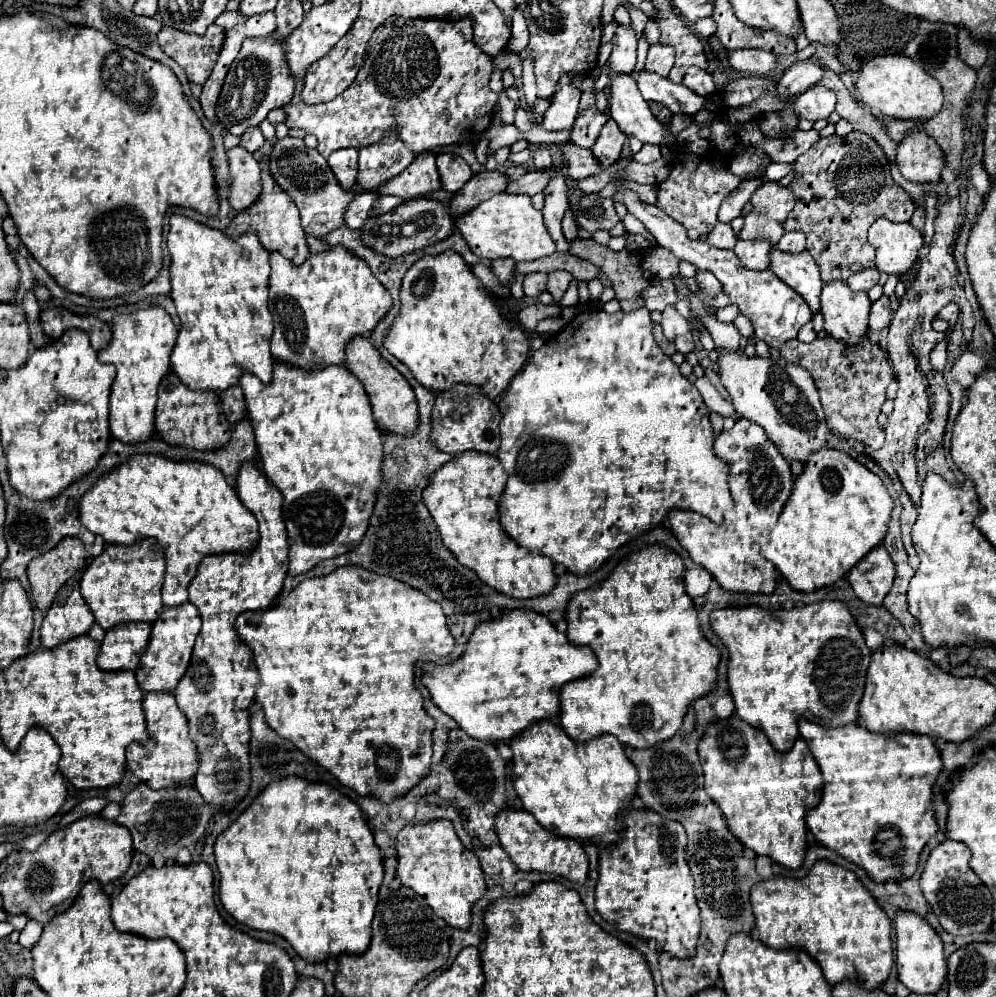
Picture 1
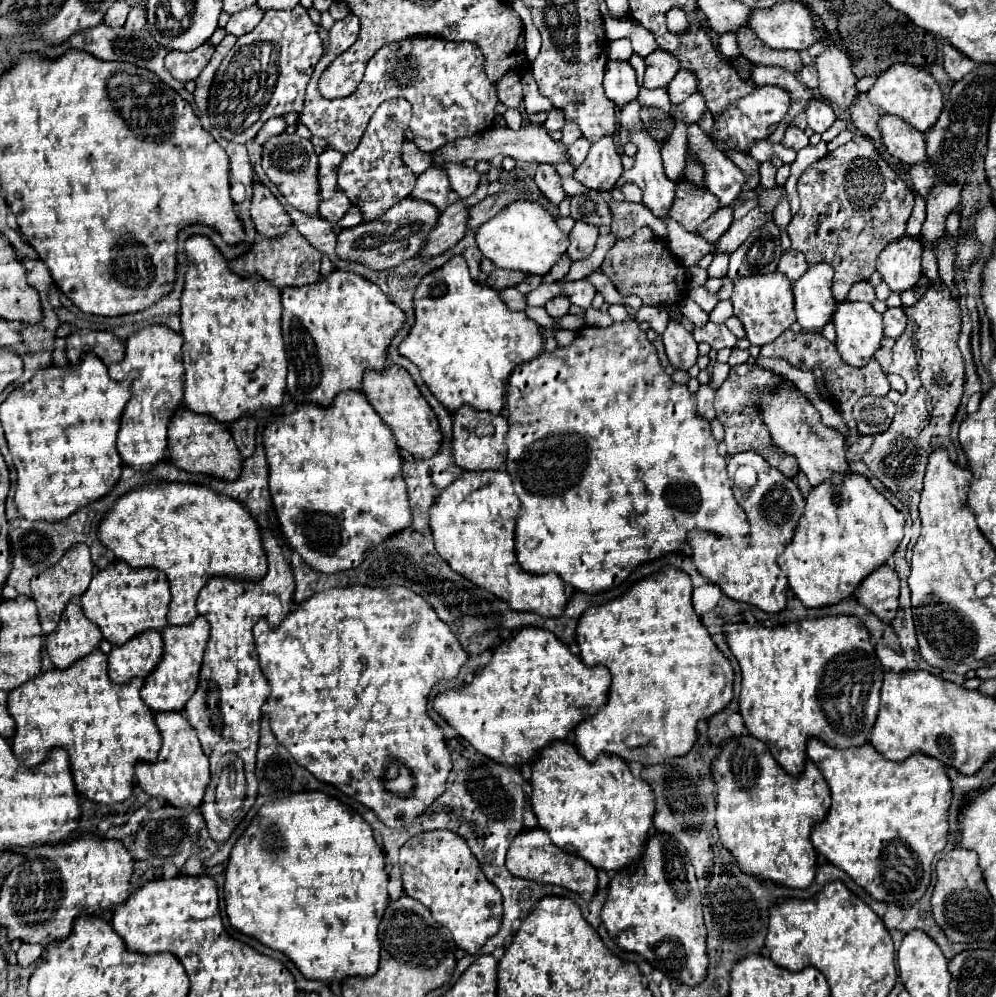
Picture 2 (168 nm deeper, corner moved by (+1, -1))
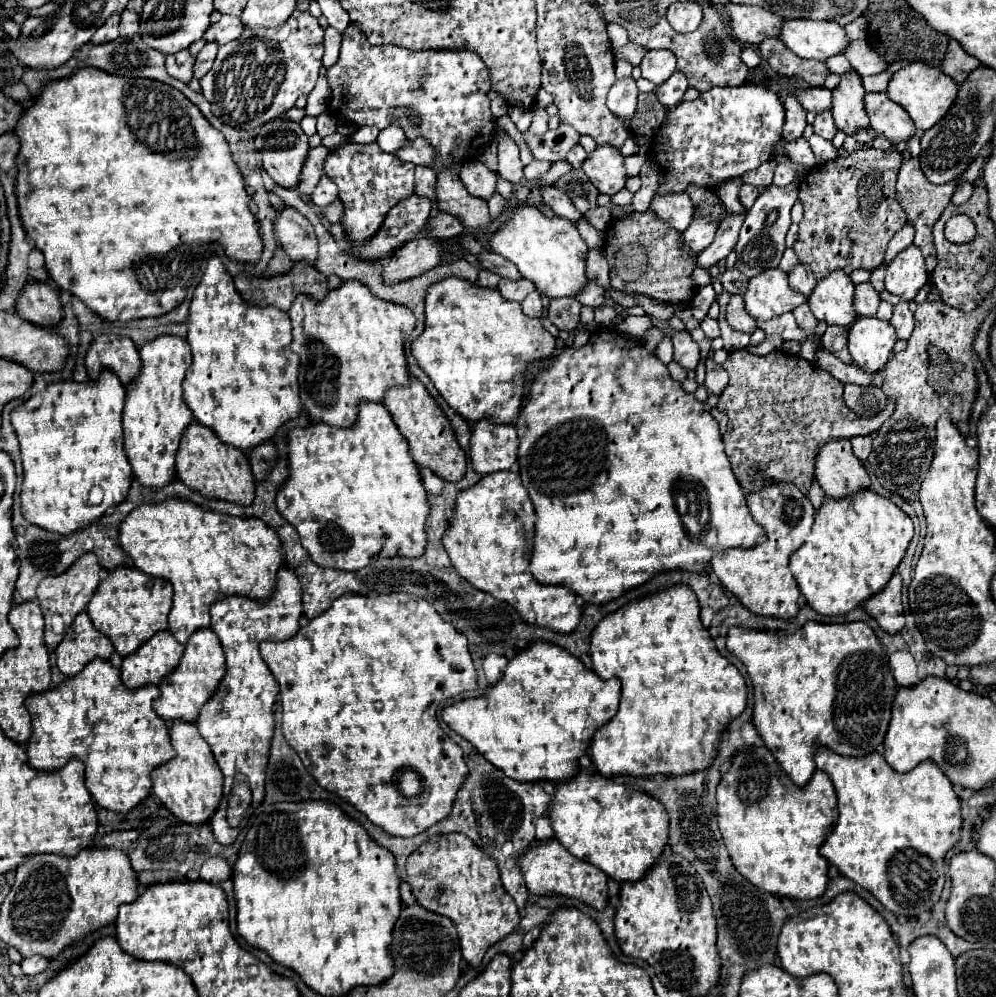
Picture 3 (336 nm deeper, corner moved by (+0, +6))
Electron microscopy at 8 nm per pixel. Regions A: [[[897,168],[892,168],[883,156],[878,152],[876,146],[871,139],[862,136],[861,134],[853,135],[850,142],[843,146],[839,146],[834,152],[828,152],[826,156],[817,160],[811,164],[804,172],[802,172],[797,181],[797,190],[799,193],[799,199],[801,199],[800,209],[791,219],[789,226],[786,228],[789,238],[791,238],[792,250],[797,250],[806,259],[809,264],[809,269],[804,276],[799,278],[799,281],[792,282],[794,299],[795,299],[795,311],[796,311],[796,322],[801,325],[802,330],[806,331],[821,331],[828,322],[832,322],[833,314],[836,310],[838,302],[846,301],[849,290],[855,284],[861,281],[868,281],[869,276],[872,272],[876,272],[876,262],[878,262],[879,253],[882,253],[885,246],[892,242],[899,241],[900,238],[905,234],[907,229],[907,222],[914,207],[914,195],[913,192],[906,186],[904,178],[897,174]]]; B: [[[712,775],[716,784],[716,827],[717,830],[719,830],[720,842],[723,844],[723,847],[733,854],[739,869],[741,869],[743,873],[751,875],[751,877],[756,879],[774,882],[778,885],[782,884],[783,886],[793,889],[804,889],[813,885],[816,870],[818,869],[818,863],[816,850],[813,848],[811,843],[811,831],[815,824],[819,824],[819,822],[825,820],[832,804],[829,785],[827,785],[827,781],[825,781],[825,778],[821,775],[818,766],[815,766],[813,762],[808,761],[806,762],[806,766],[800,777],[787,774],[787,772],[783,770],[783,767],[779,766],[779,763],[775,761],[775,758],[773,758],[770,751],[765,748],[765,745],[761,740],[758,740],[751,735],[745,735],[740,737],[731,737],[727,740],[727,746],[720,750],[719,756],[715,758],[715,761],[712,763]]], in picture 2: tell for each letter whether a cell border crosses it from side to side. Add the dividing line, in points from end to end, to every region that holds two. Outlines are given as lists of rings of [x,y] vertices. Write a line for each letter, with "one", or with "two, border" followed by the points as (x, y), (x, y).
A: two, border (809, 267), (820, 262), (826, 262), (831, 266), (831, 290), (838, 301)
B: one

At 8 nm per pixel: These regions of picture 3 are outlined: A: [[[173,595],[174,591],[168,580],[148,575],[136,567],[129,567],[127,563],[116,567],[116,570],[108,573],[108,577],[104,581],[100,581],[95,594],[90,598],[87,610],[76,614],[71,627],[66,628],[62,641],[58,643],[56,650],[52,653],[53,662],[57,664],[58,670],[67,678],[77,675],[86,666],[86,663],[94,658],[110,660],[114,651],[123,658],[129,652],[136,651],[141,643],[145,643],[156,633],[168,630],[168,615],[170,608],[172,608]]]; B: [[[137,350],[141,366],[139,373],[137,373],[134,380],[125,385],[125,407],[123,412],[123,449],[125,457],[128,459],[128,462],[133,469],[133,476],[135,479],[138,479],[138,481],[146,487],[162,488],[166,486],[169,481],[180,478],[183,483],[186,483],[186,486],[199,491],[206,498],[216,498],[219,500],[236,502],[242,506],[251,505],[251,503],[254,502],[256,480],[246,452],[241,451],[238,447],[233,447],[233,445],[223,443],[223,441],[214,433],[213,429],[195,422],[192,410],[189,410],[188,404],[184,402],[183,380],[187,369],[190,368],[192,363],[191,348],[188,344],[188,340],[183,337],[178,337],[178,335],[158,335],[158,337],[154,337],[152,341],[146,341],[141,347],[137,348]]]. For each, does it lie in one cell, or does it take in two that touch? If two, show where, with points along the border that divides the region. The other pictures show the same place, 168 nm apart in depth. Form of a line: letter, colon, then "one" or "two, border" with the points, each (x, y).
A: two, border (87, 610), (91, 622), (111, 642), (115, 650)
B: two, border (193, 418), (183, 430), (175, 452), (174, 464), (177, 477)

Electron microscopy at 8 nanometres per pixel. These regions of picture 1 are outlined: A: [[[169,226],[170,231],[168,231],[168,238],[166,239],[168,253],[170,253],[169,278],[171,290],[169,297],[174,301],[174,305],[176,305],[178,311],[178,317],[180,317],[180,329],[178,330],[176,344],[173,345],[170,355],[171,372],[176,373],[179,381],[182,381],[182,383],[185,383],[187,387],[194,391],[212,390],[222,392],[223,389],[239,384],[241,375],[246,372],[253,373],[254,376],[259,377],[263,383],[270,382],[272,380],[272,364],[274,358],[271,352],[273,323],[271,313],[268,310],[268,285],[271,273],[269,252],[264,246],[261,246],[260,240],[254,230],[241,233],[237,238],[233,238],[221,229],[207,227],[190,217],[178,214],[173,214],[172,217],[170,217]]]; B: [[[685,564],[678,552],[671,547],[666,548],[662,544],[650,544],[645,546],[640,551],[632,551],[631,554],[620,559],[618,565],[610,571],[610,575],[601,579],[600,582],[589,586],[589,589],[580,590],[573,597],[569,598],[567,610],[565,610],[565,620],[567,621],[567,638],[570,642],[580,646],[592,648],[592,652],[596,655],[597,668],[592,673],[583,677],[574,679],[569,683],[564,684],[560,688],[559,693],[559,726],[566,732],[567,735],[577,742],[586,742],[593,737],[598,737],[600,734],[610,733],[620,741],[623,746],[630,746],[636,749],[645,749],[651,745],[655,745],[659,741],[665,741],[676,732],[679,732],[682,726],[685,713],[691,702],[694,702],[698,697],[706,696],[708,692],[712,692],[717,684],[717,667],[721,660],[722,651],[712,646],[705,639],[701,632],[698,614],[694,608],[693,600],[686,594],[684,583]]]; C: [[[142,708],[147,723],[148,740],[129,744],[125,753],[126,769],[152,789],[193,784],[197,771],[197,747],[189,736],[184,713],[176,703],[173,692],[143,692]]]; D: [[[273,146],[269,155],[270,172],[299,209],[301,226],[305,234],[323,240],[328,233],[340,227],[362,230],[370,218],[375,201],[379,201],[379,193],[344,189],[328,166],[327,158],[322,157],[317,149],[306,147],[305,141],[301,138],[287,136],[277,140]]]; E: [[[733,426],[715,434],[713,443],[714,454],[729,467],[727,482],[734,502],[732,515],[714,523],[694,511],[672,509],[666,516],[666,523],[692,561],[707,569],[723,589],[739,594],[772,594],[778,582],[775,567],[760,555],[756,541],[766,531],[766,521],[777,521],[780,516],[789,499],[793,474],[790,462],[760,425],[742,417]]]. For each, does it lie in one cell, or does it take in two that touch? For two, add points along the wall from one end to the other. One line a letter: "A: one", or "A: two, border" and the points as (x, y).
A: one
B: one
C: one
D: two, border (358, 191), (343, 215), (345, 225)
E: one

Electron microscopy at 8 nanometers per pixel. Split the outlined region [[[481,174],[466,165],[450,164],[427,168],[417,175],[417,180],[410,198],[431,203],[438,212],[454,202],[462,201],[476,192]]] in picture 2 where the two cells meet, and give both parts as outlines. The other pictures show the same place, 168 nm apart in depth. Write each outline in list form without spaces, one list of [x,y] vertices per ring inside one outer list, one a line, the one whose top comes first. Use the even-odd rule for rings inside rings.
[[[450,164],[443,165],[443,169],[450,178],[450,186],[456,194],[461,196],[462,200],[472,196],[476,192],[479,182],[481,182],[481,174],[478,174],[474,168],[469,168],[466,165]]]
[[[435,165],[417,175],[416,184],[411,191],[410,198],[429,202],[440,213],[446,207],[454,205],[454,202],[462,201],[461,196],[452,190],[450,178],[448,178],[445,169]]]

